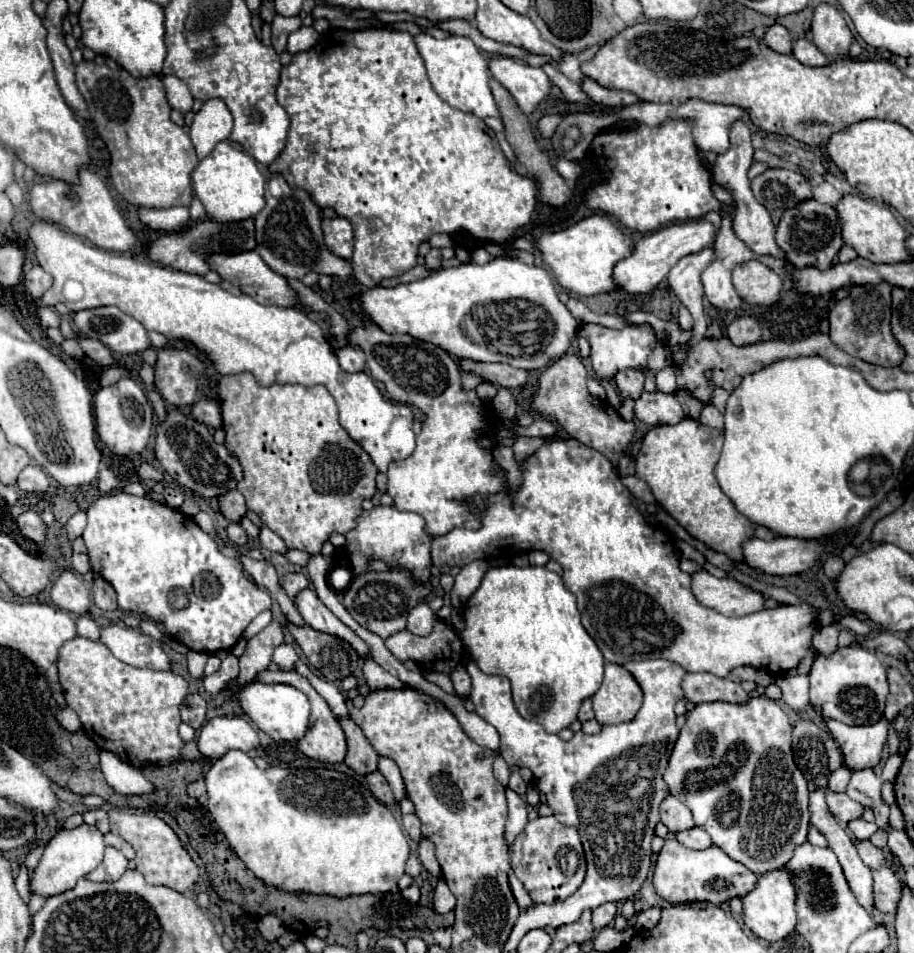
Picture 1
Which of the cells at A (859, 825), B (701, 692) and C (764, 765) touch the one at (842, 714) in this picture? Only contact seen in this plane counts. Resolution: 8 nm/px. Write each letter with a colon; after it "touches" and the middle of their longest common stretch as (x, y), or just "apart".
A: apart
B: apart
C: apart

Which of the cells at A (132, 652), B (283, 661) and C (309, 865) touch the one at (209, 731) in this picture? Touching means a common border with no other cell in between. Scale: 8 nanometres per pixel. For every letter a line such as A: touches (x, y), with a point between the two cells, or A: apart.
A: apart
B: apart
C: touches (230, 751)

